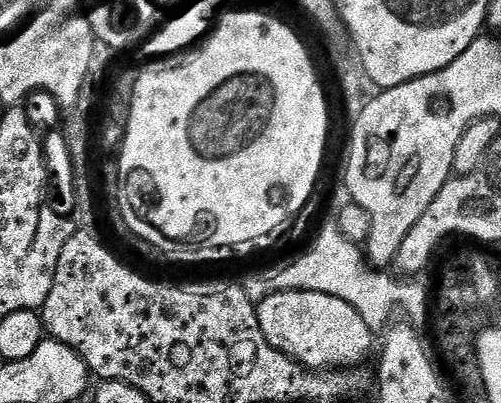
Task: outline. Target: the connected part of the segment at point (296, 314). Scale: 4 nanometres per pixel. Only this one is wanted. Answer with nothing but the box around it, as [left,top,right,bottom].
[257,291,373,371]

